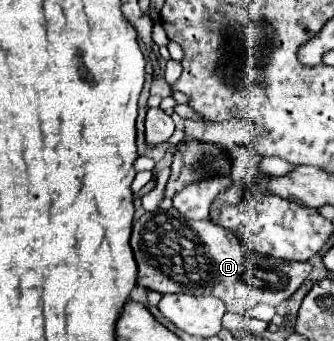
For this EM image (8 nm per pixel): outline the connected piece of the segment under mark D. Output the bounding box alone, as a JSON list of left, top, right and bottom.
[131,208,313,314]

